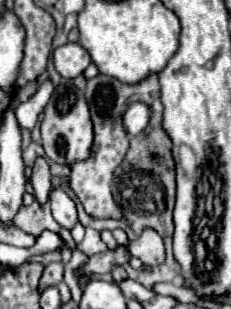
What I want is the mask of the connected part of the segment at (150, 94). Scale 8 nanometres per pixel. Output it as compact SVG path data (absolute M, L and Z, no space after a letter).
M96 75L94 79L88 79L86 83L86 101L92 113L92 123L94 123L94 143L90 157L84 161L76 161L70 165L70 189L74 191L76 199L82 203L84 211L94 217L94 219L124 219L122 209L112 197L112 181L114 181L114 171L116 167L124 161L128 145L130 145L130 135L120 129L120 115L130 103L136 101L156 101L160 97L160 85L158 77L150 75L142 83L136 85L124 85L118 79L112 79L108 75Z

